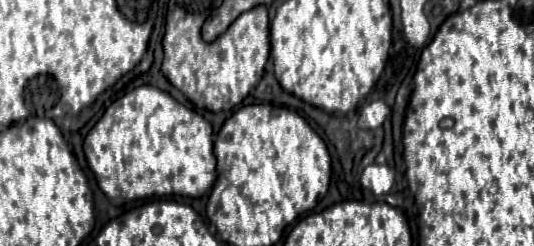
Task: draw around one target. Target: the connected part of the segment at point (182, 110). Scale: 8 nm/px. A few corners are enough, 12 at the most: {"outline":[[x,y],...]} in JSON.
{"outline":[[151,85],[83,149],[113,205],[203,197],[211,123]]}

